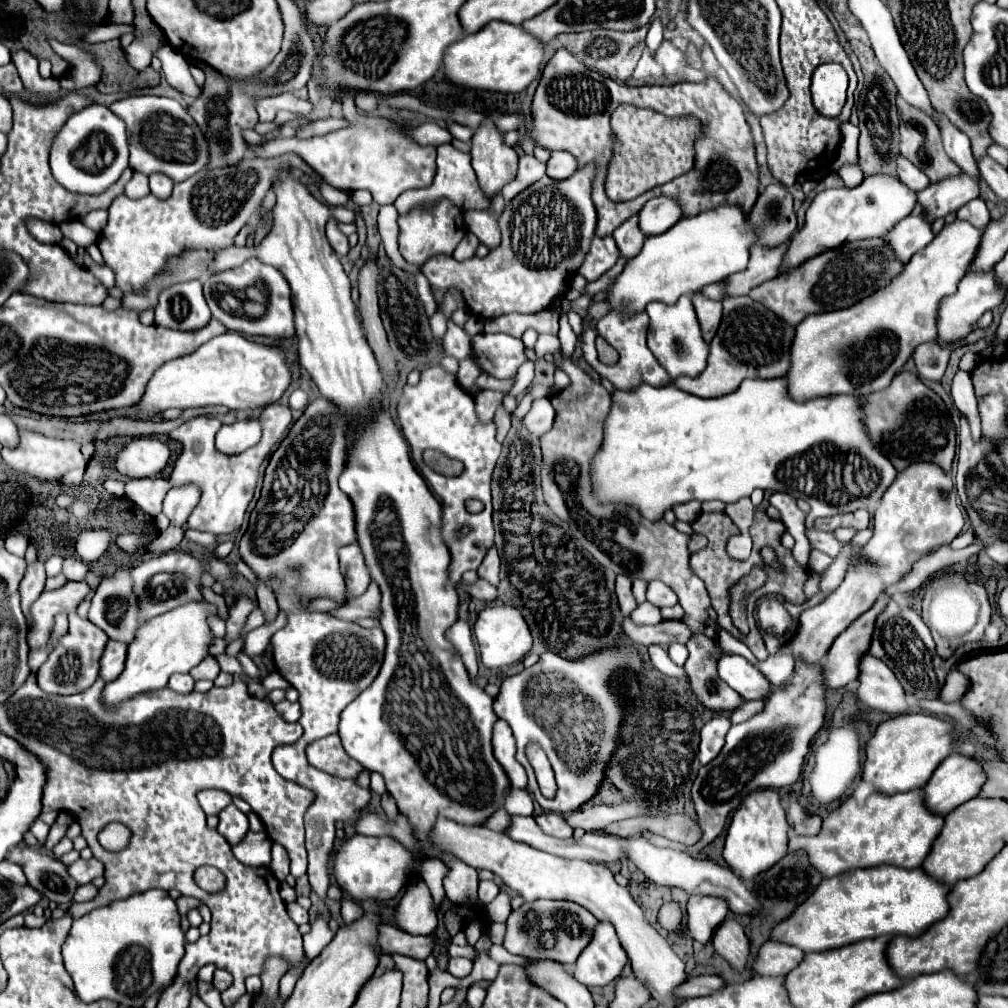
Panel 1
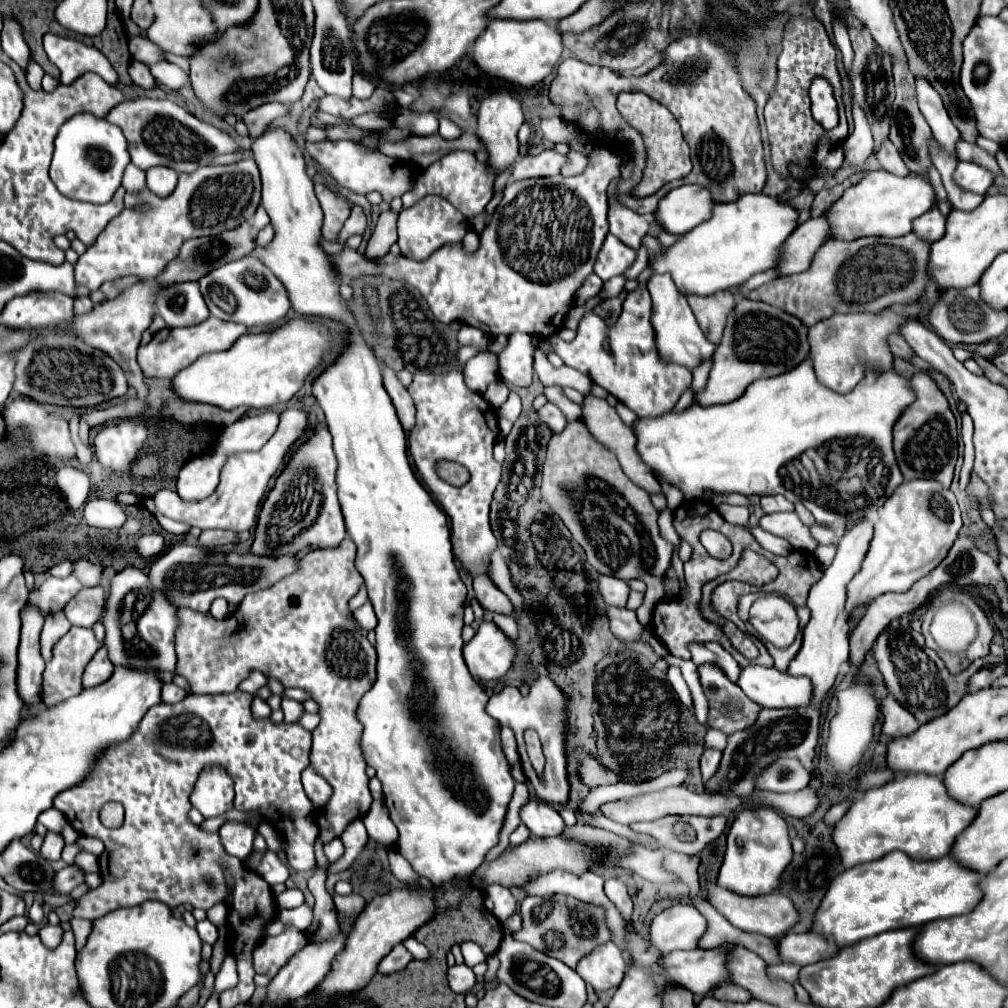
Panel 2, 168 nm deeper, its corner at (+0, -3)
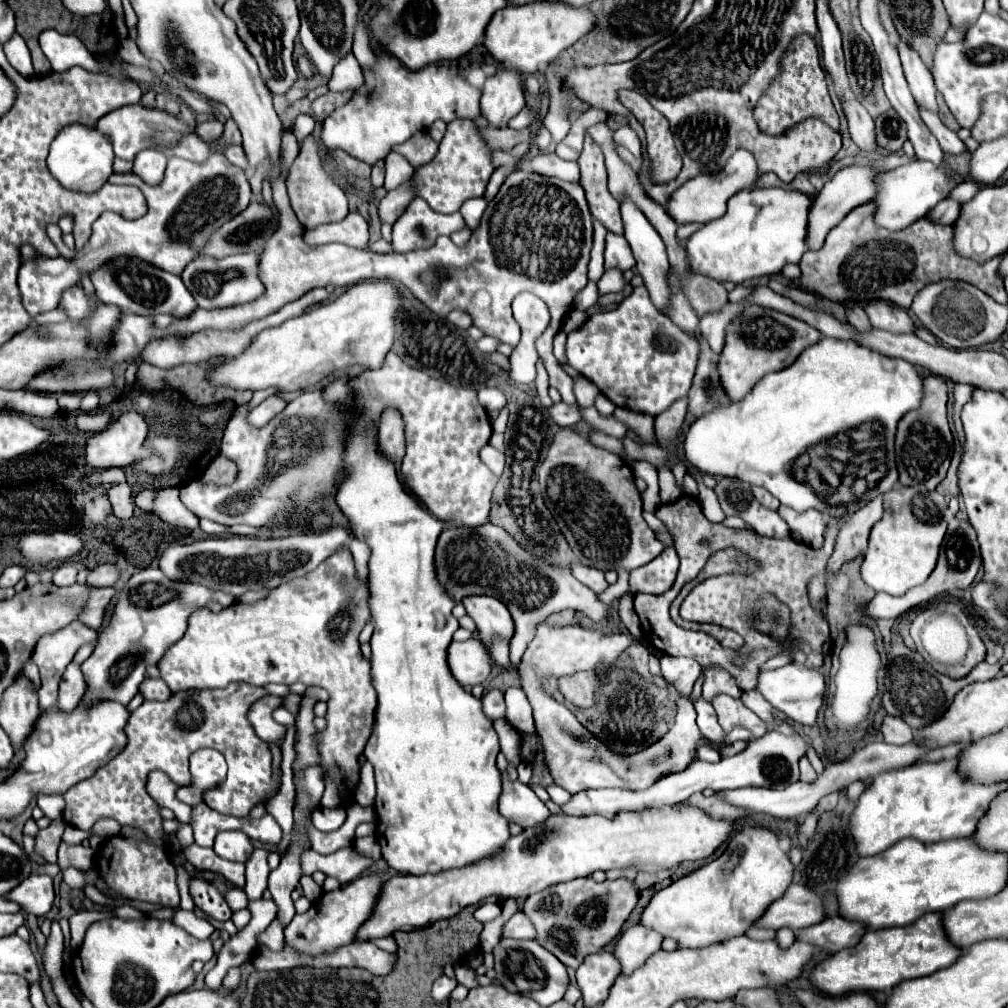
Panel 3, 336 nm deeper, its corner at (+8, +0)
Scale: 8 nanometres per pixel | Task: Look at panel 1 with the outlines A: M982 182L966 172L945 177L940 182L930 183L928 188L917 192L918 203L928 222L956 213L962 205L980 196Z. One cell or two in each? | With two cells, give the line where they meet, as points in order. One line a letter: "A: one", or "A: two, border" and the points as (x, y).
A: one

